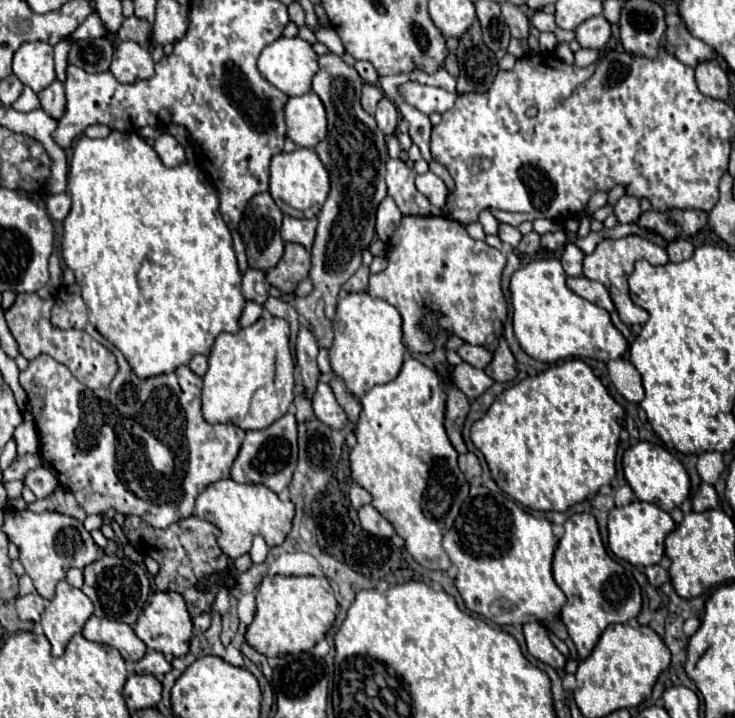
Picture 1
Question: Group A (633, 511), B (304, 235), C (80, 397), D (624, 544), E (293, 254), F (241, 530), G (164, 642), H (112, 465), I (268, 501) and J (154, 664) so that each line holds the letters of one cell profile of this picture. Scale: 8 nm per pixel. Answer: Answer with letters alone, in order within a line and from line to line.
A D
B
C H
E
F I
G
J

